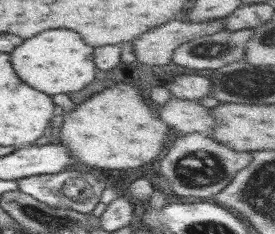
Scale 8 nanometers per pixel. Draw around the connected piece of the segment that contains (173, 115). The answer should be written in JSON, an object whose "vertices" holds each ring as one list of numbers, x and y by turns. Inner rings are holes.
{"vertices":[[169,99,158,106,158,118,174,133,186,135,190,133,204,133,214,126,212,110,198,104,197,100]]}

